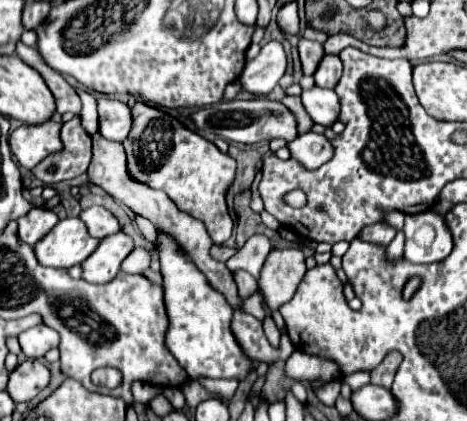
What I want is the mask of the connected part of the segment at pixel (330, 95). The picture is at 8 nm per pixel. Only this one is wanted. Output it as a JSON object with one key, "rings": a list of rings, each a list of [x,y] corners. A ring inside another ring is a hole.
{"rings":[[[316,86],[312,90],[304,90],[302,92],[302,104],[316,124],[332,126],[338,120],[340,100],[338,100],[334,90],[316,88]]]}

